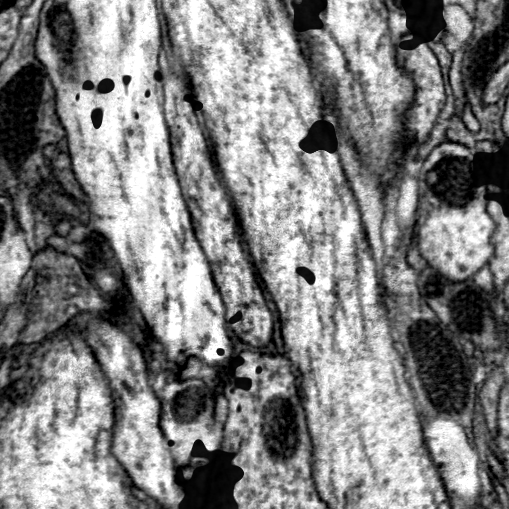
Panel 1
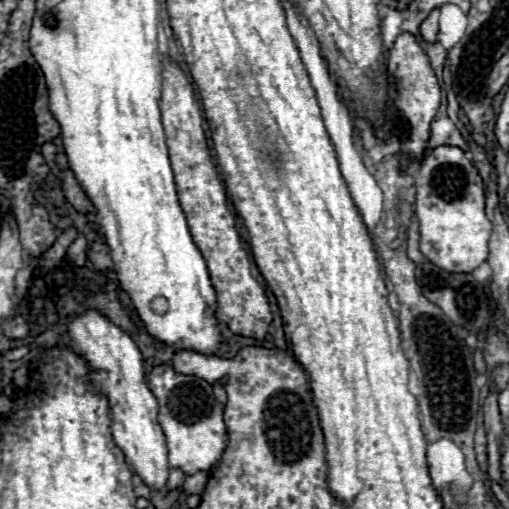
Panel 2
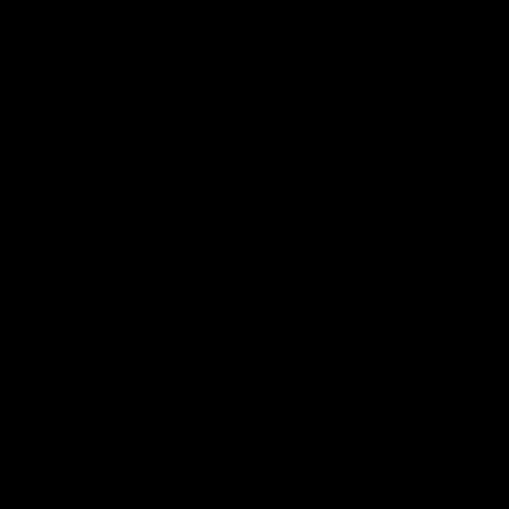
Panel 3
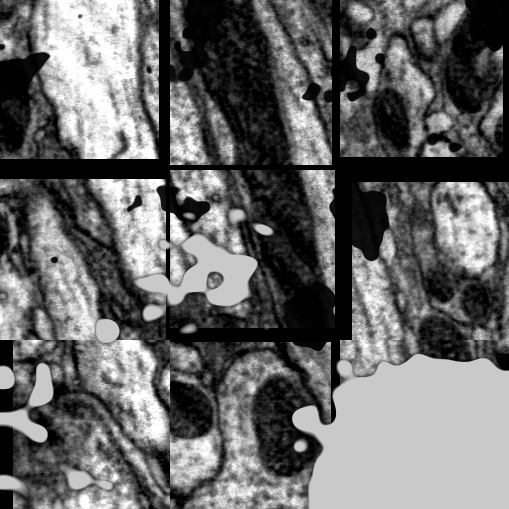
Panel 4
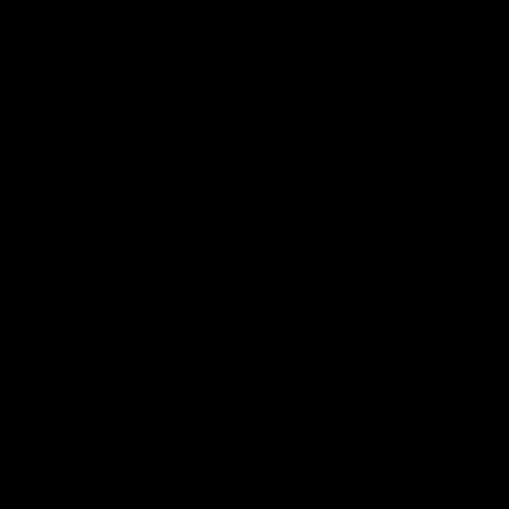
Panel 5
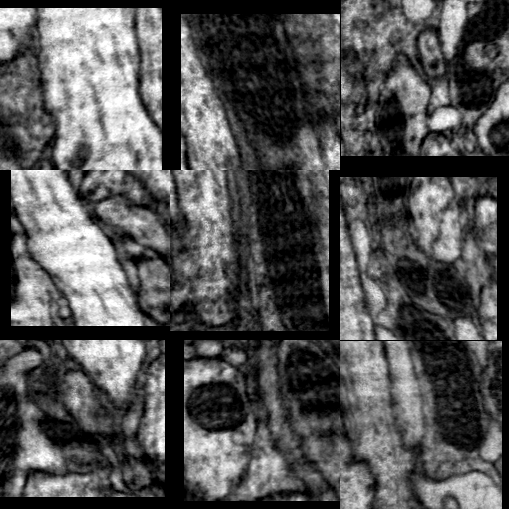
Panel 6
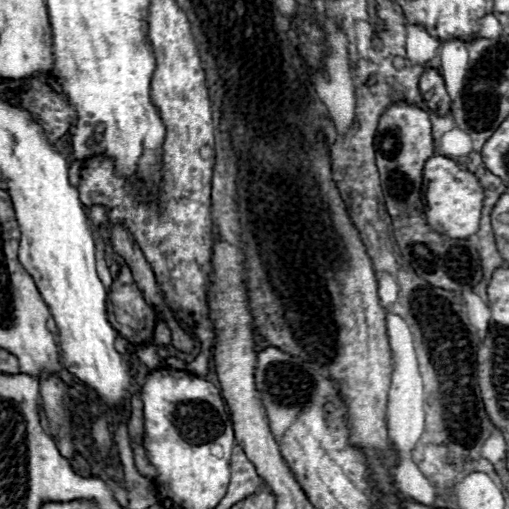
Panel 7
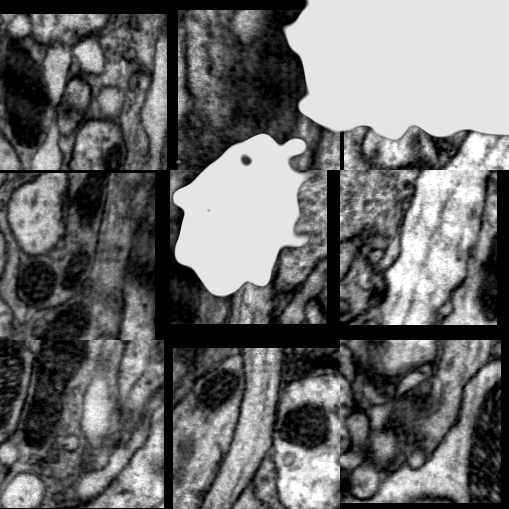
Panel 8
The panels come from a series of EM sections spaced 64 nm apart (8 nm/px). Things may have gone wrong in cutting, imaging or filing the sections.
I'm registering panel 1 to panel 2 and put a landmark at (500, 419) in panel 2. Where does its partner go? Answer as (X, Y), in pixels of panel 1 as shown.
(500, 406)

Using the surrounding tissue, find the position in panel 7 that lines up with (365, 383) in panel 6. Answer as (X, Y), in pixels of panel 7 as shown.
(367, 377)

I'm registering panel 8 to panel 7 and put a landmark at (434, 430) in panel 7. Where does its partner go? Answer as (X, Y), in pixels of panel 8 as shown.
(69, 432)

